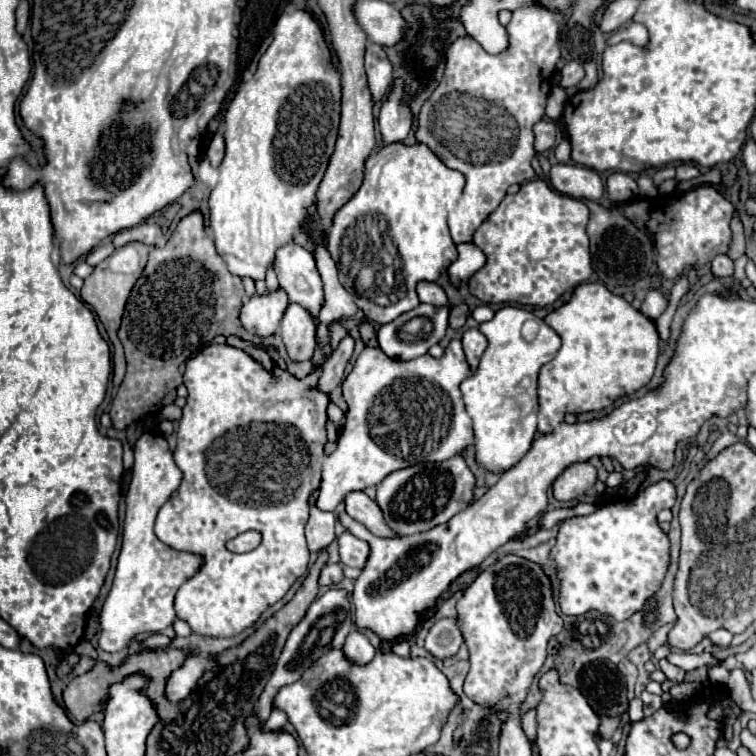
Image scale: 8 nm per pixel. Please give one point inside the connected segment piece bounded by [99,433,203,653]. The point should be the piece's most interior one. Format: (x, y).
(148, 574)

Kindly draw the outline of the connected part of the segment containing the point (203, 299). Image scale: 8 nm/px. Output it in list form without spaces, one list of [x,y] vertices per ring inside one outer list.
[[[195,211],[183,217],[167,245],[149,253],[149,263],[127,301],[119,329],[119,339],[125,347],[127,359],[127,385],[123,381],[117,397],[111,403],[109,415],[113,419],[113,427],[125,429],[127,425],[141,421],[145,415],[159,413],[161,399],[167,395],[167,391],[183,383],[183,375],[179,373],[181,363],[207,347],[217,335],[237,335],[261,349],[275,347],[285,359],[289,375],[299,379],[309,375],[313,371],[311,361],[293,363],[285,353],[285,345],[279,333],[261,339],[243,329],[239,323],[239,311],[243,305],[241,301],[243,281],[227,271],[225,261],[215,251],[213,239],[209,239],[205,233],[203,215]]]

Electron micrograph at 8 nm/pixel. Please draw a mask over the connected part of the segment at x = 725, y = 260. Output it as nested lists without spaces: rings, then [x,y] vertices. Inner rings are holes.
[[[717,255],[711,261],[711,265],[713,265],[713,275],[715,277],[729,277],[729,275],[733,275],[733,269],[735,269],[729,255]]]

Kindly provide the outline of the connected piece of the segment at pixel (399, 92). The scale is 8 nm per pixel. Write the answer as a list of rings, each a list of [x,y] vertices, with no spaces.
[[[397,81],[379,113],[379,129],[385,143],[403,141],[411,131],[411,109],[403,97],[403,81]]]

